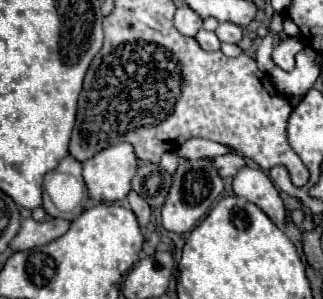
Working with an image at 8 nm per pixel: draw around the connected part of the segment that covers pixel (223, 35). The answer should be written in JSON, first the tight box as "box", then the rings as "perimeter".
{"box":[214,23,242,43],"perimeter":[[[220,23],[214,33],[222,43],[238,43],[242,39],[242,29],[236,23]]]}

